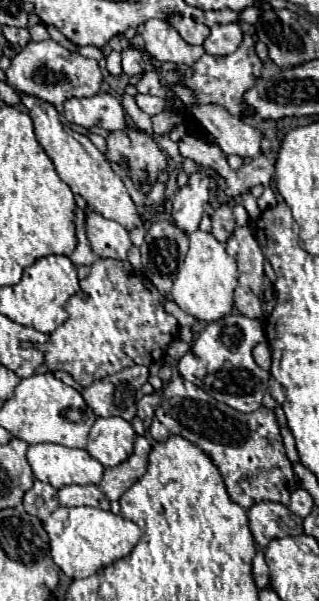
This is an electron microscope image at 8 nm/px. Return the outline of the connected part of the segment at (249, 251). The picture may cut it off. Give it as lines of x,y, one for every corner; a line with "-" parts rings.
248,225
234,229
234,233
226,241
226,253
238,261
240,277
238,277
238,287
234,291
236,309
250,319
260,319
262,301
258,295
264,279
264,271
262,271
264,257

